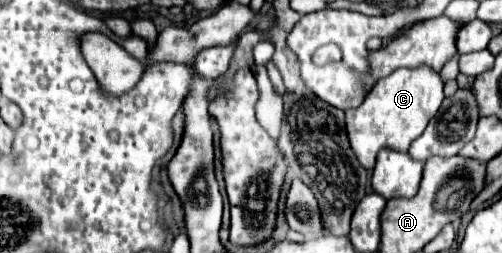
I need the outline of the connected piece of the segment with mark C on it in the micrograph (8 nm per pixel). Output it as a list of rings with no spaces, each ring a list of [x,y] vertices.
[[[428,66],[420,68],[398,68],[390,76],[380,78],[374,88],[366,94],[364,102],[346,112],[346,132],[350,146],[358,158],[358,162],[372,170],[376,162],[376,154],[382,148],[392,148],[398,152],[408,152],[410,144],[424,132],[428,122],[438,112],[444,100],[444,82],[438,72]]]

